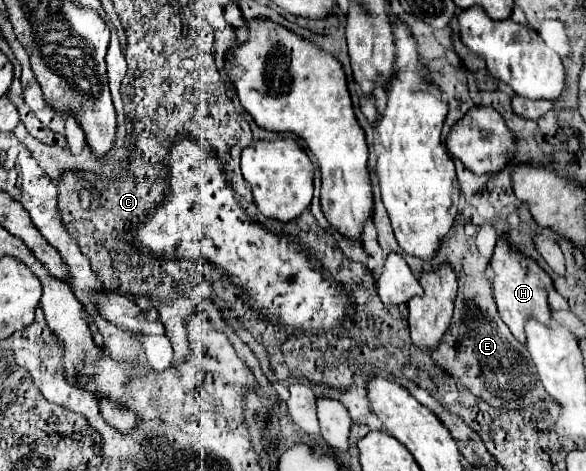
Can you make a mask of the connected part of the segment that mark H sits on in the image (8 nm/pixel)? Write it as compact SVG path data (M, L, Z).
M499 238L497 240L495 252L491 256L491 266L495 270L493 294L495 294L495 300L497 300L499 316L509 326L513 336L521 344L525 344L525 330L523 330L523 326L525 326L529 316L539 318L539 322L551 322L551 310L549 310L547 294L553 288L553 282L545 274L545 270L539 268L539 264L533 258L527 258L525 254L511 250L507 238Z

